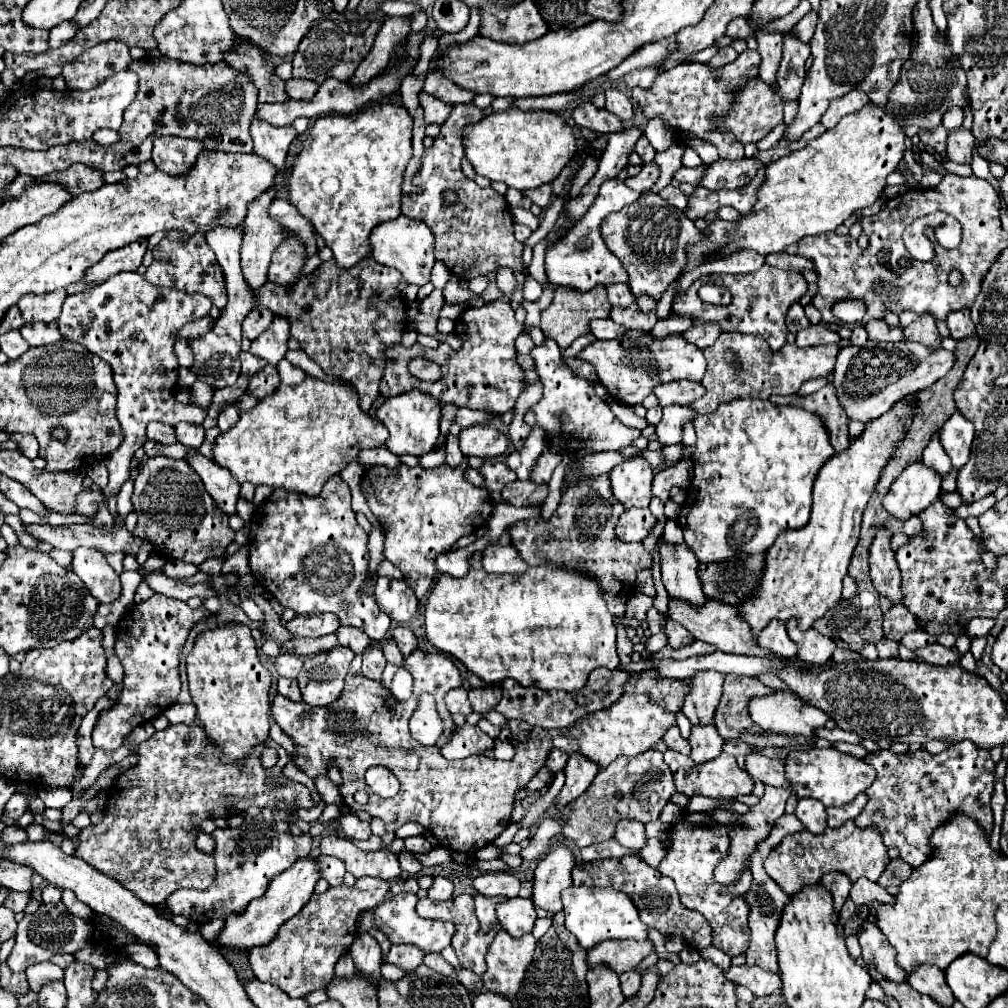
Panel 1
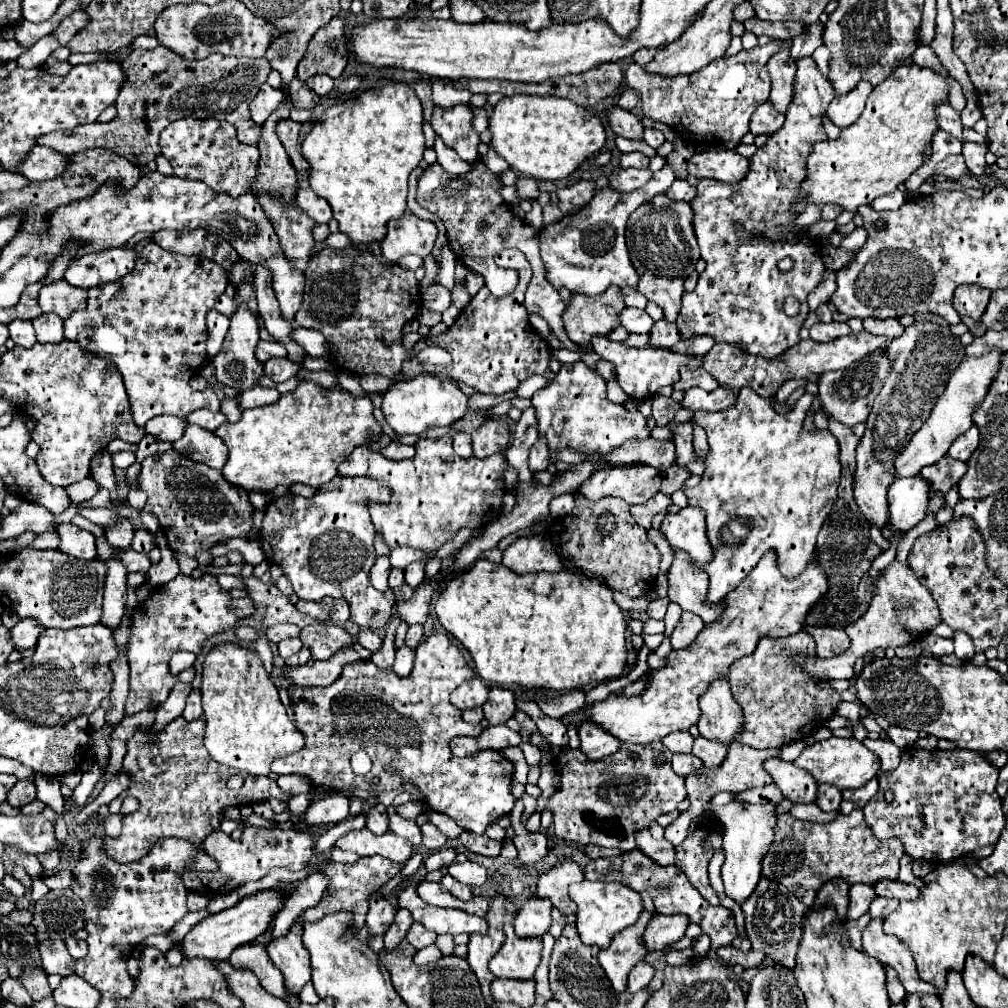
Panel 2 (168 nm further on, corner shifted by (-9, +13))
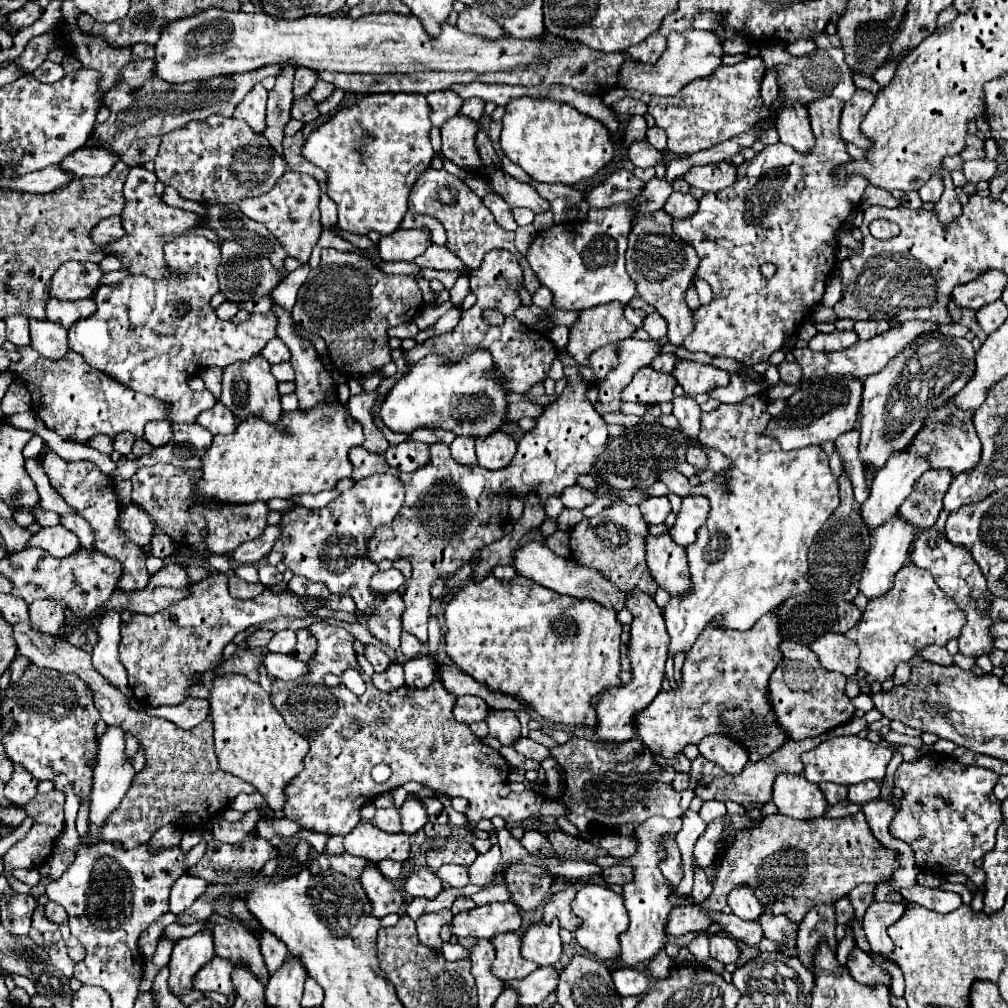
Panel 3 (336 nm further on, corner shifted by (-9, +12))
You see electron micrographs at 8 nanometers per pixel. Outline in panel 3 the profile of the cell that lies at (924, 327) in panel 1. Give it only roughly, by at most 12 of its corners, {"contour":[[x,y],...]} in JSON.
{"contour":[[911,342],[861,394],[859,456],[883,466],[975,374],[975,350]]}

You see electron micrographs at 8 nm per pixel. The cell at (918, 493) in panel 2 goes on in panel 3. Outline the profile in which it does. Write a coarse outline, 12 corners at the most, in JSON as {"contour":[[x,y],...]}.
{"contour":[[899,516],[873,530],[859,592],[891,590],[915,530]]}

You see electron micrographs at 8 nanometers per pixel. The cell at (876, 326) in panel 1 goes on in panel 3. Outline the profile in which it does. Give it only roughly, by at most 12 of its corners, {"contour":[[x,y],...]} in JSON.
{"contour":[[855,322],[861,340],[889,330],[887,322]]}

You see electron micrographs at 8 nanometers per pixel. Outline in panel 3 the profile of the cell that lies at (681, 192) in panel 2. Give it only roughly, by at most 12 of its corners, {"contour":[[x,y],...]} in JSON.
{"contour":[[673,192],[663,210],[673,220],[697,212],[691,194]]}

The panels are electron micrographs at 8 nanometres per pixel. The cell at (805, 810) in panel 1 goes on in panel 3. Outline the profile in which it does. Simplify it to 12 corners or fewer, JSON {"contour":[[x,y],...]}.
{"contour":[[823,782],[821,792],[831,806],[847,800],[847,786]]}

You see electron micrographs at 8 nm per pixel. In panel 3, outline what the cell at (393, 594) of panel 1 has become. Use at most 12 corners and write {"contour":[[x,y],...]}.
{"contour":[[395,568],[377,572],[369,586],[375,596],[397,592],[403,574]]}

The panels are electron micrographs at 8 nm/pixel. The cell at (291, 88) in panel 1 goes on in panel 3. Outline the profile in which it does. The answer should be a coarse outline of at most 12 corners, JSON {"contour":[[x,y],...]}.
{"contour":[[317,82],[311,90],[313,102],[323,102],[335,90],[329,82]]}

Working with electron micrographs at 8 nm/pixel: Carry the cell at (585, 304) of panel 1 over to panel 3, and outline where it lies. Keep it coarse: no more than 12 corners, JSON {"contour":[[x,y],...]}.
{"contour":[[623,304],[579,314],[567,344],[581,366],[605,344],[631,338]]}

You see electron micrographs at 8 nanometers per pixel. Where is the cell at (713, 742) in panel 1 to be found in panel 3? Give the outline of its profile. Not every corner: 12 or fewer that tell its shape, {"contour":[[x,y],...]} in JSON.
{"contour":[[703,756],[691,764],[691,776],[723,776]]}

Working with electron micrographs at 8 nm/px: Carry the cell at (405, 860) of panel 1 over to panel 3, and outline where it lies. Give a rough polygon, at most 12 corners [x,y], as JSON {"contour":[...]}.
{"contour":[[415,794],[399,808],[403,834],[419,832],[427,824],[425,806]]}

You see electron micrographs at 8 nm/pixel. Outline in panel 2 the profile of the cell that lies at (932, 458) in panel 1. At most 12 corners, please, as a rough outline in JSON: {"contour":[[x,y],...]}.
{"contour":[[943,455],[919,475],[931,481],[931,495],[947,493],[967,471],[963,461]]}

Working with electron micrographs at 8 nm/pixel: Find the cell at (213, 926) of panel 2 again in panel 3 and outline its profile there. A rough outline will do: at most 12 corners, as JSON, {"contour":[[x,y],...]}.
{"contour":[[209,930],[175,942],[169,990],[189,994],[195,974],[213,958]]}

